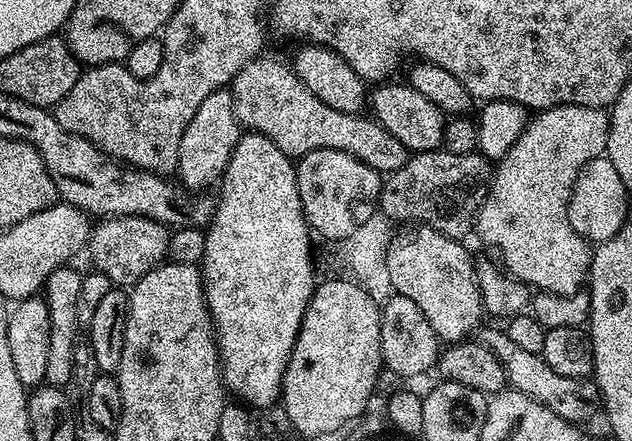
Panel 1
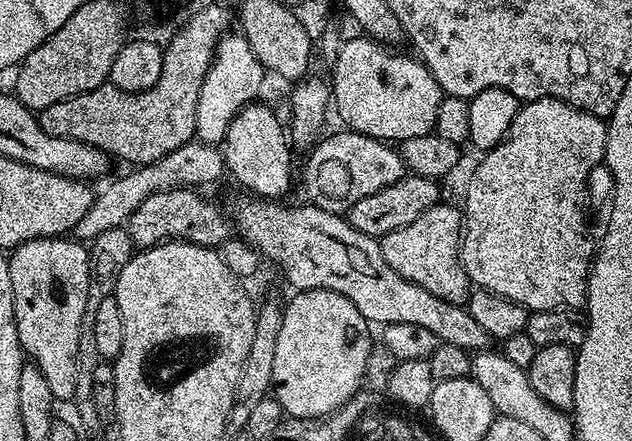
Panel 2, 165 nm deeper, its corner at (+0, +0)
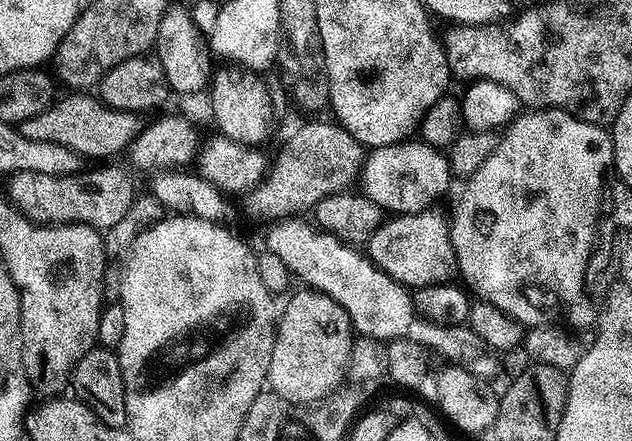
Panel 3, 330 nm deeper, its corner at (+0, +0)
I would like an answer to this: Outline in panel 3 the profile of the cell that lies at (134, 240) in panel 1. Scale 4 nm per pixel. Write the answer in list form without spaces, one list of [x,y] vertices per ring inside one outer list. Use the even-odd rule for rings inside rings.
[[[331,122],[332,124],[304,124],[300,129],[297,130],[296,133],[293,134],[292,137],[289,138],[288,141],[285,142],[284,145],[280,148],[280,153],[276,156],[276,161],[271,161],[270,167],[264,173],[264,179],[260,181],[259,184],[256,185],[255,188],[251,189],[247,193],[246,199],[248,199],[248,212],[253,216],[256,220],[272,220],[271,222],[281,222],[286,221],[289,218],[295,217],[297,214],[302,214],[298,212],[304,212],[307,210],[315,209],[317,202],[319,202],[322,198],[326,198],[330,194],[334,194],[335,192],[343,192],[345,189],[349,187],[348,184],[353,183],[354,177],[359,173],[362,167],[362,159],[366,154],[366,149],[364,145],[359,144],[357,140],[348,133],[348,131],[342,127],[340,127],[339,123]]]

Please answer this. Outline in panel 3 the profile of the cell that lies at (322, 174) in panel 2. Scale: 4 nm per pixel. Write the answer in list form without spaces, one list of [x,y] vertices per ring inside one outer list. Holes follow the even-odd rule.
[[[409,138],[403,144],[371,149],[362,160],[358,184],[359,180],[363,195],[373,200],[385,213],[423,212],[431,209],[435,205],[432,203],[448,188],[448,157],[441,149],[432,148],[419,138]]]

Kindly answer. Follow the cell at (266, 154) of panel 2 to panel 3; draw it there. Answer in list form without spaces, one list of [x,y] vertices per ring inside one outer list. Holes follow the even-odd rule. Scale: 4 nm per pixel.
[[[220,66],[211,73],[210,91],[212,90],[212,116],[216,119],[219,135],[239,140],[241,144],[260,146],[260,143],[272,132],[272,92],[264,85],[265,77],[247,68],[239,66]]]

